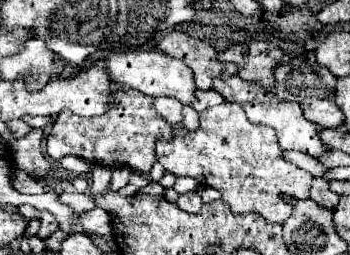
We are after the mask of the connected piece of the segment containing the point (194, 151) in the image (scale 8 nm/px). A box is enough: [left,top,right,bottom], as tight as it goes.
[156,103,312,223]

